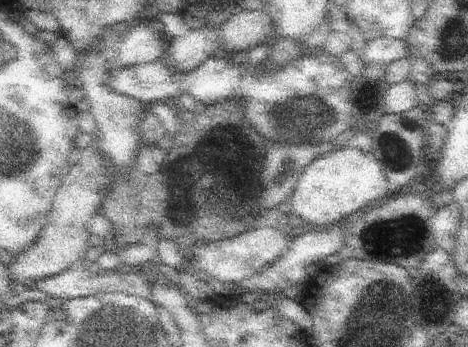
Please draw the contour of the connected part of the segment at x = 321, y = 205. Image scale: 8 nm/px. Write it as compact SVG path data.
M344 145L316 157L301 172L288 208L304 220L305 227L320 224L328 226L342 222L352 213L359 215L364 206L388 199L393 194L385 166L374 153Z

